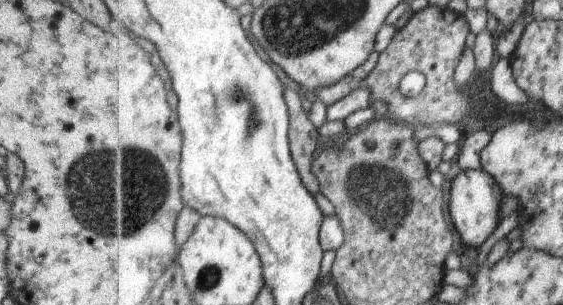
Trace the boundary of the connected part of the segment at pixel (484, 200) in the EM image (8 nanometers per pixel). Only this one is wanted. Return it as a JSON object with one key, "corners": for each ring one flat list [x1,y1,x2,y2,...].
{"corners":[[483,168,461,171,452,181,449,198,450,215,458,233,459,246,482,246,500,226,500,204,505,194,497,179]]}

